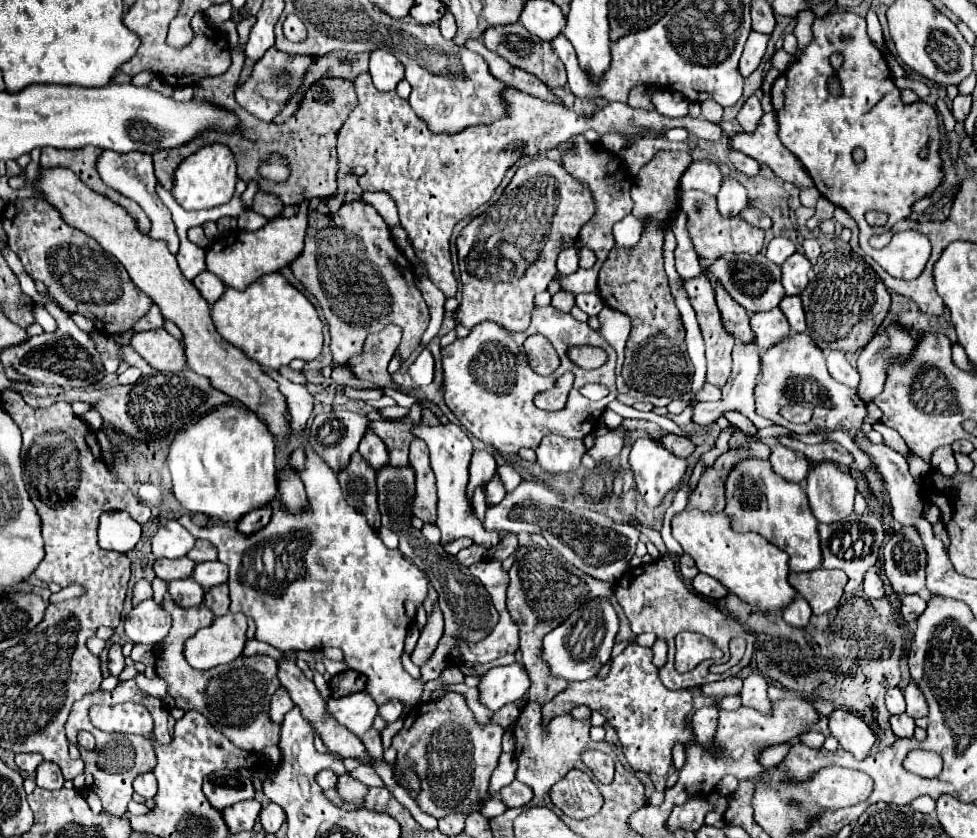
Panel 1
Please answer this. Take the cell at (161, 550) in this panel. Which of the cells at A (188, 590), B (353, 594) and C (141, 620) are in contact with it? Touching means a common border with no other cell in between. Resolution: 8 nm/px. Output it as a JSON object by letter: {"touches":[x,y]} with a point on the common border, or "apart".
{"A":"apart","B":{"touches":[186,528]},"C":"apart"}

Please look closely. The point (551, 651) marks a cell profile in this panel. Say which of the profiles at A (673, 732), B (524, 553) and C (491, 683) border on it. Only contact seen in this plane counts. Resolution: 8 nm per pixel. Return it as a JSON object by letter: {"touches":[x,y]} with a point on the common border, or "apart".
{"A":{"touches":[582,680]},"B":{"touches":[556,627]},"C":"apart"}

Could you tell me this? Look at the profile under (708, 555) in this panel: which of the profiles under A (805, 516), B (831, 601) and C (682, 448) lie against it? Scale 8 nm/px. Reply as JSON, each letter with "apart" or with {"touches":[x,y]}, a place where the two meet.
{"A":{"touches":[761,536]},"B":{"touches":[799,594]},"C":"apart"}

